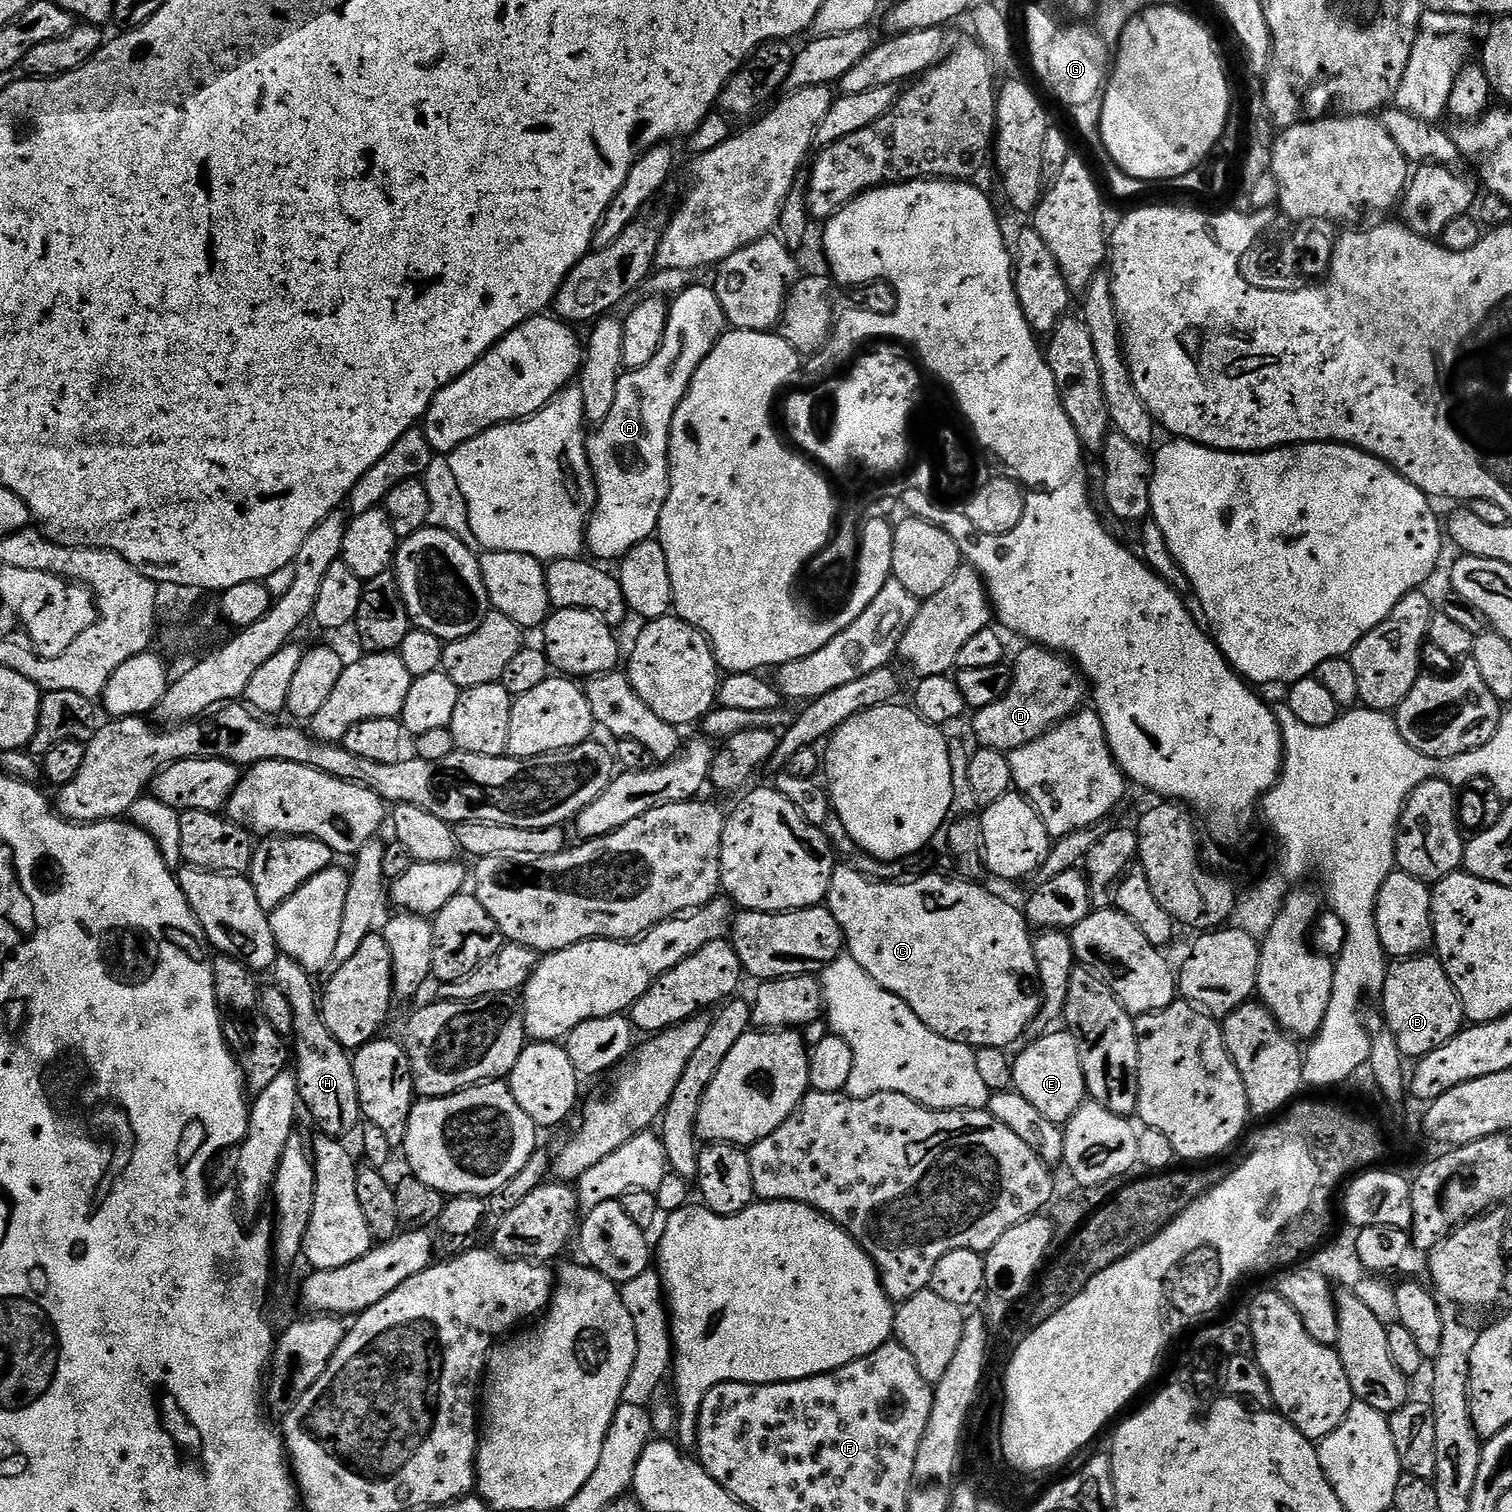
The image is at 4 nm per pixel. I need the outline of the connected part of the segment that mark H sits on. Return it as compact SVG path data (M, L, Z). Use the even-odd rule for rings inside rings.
M277 955L270 969L270 983L278 990L282 990L282 995L286 1002L290 1002L290 1010L293 1011L292 1036L294 1041L296 1040L294 1071L301 1105L306 1112L308 1108L313 1122L320 1127L319 1131L323 1135L345 1138L344 1136L350 1135L352 1131L355 1133L362 1124L358 1084L354 1082L349 1049L343 1048L338 1038L330 1034L321 1011L321 1001L318 999L318 984L316 988L312 980L315 980L313 973L302 970L302 966L298 966L298 962L294 962L294 958L289 956Z

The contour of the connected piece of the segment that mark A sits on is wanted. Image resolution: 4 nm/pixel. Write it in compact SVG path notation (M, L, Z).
M689 283L671 301L666 334L658 354L646 366L621 375L614 407L593 431L596 433L586 440L588 461L596 480L596 507L588 517L586 548L597 561L619 561L638 542L657 535L662 506L668 497L668 439L672 419L698 366L728 327L715 287Z

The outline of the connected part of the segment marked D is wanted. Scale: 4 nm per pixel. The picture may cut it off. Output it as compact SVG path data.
M1029 643L1024 647L1028 648L1017 654L1016 661L1011 661L1012 681L1006 694L1002 694L998 702L971 713L972 732L979 747L993 748L1005 754L1013 752L1085 707L1086 681L1071 659L1039 644Z

